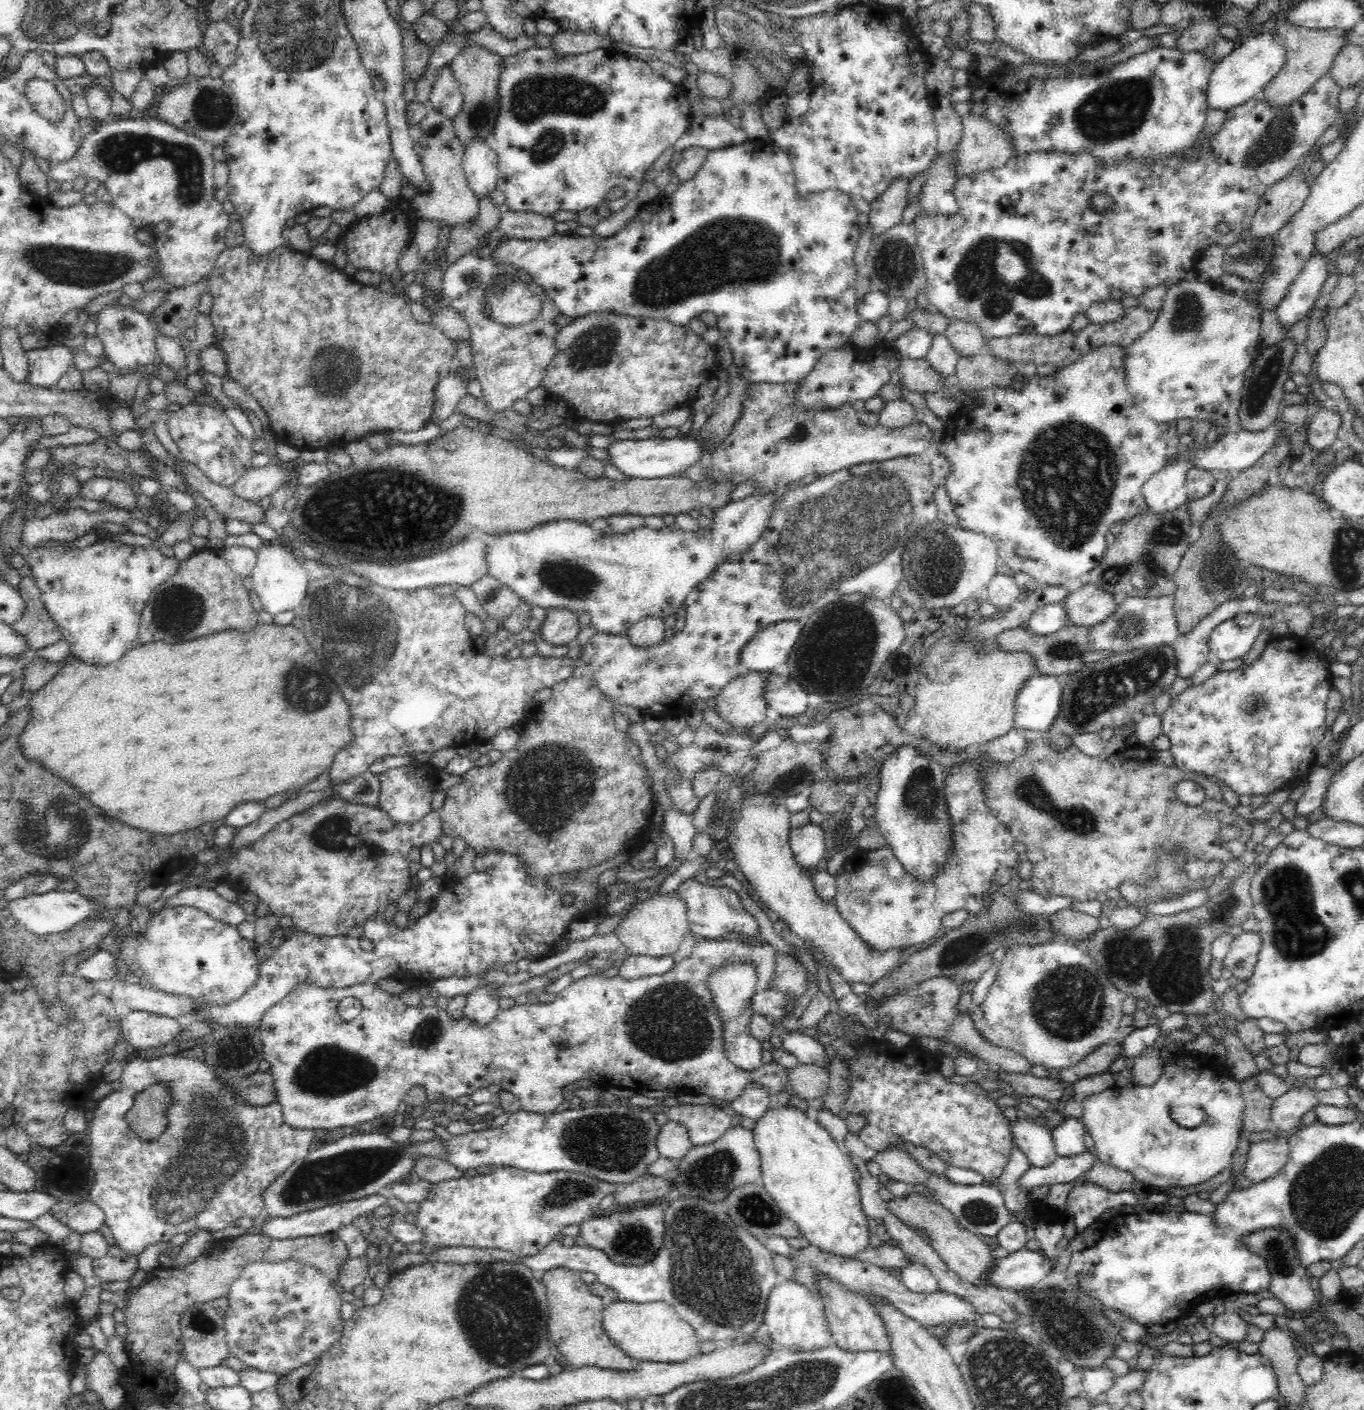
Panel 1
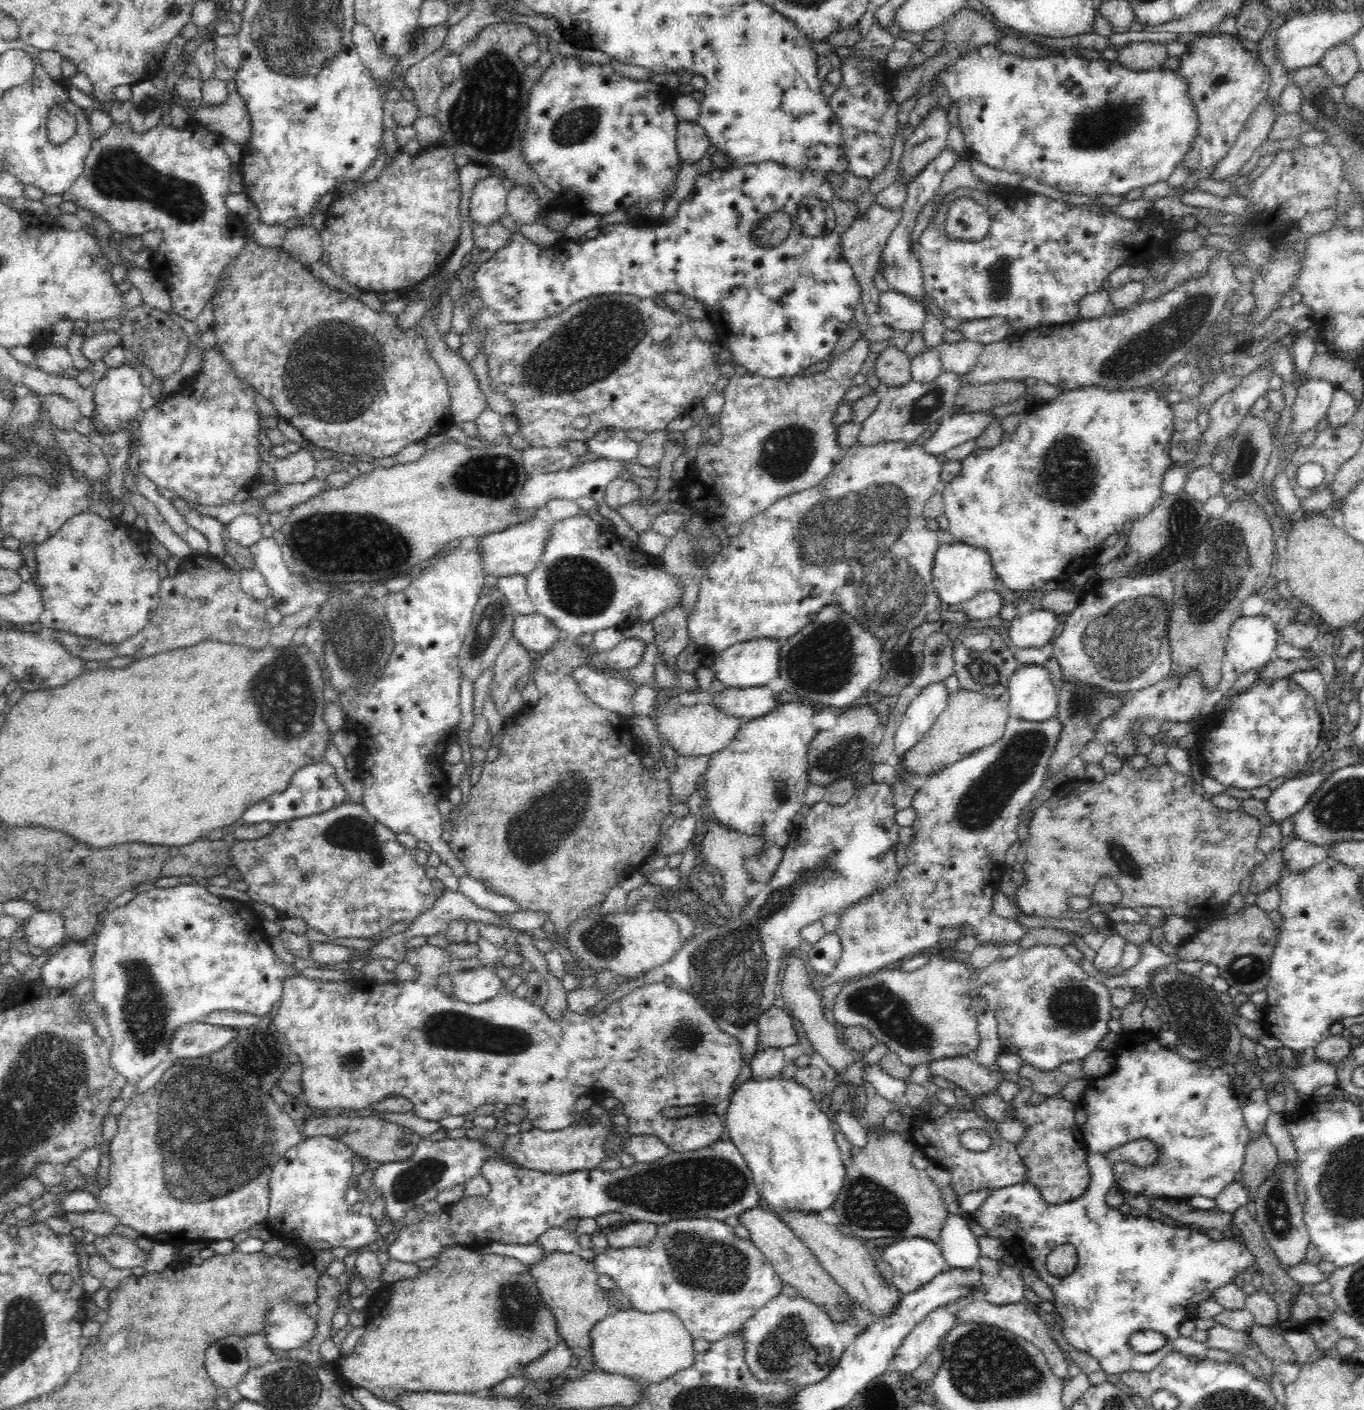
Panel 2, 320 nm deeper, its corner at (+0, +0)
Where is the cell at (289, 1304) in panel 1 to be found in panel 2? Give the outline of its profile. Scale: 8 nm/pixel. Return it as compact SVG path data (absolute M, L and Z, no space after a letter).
M280 1302L266 1318L266 1342L272 1349L290 1351L302 1347L315 1334L316 1323L306 1316L305 1307Z

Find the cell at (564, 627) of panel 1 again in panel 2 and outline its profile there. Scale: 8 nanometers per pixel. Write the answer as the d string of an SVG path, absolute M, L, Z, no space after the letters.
M538 612L515 614L512 622L512 637L535 657L547 651L561 635L558 627Z

